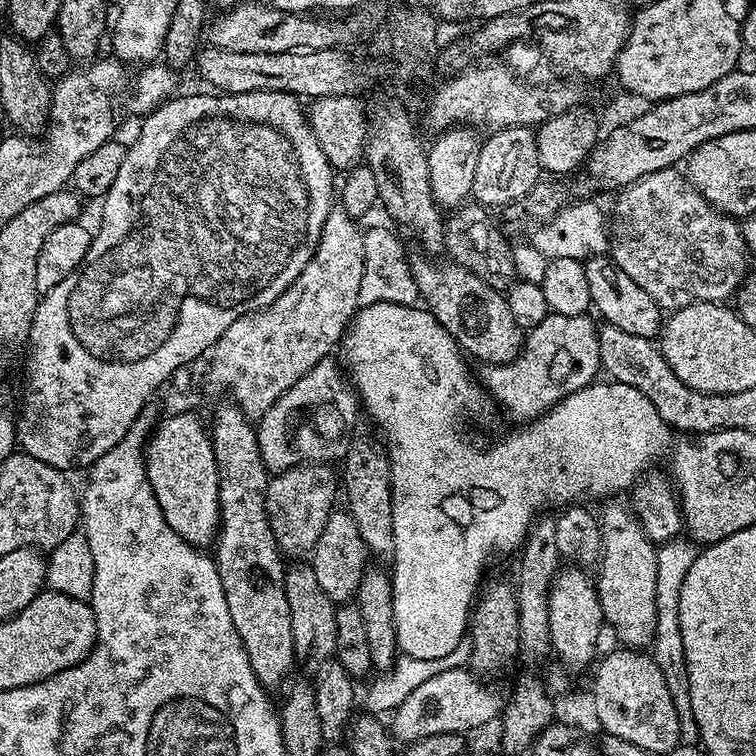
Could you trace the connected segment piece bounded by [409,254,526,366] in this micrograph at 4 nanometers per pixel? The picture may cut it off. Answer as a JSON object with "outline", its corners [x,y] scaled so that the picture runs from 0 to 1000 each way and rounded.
{"outline":[[[561,336],[541,340],[544,362],[549,370],[554,393],[562,406],[579,421],[589,437],[607,456],[611,466],[623,475],[632,475],[643,484],[673,481],[692,460],[694,438],[680,426],[680,415],[675,411],[671,393],[660,384],[640,373],[624,358],[616,357],[602,347],[582,348],[578,343]]]}

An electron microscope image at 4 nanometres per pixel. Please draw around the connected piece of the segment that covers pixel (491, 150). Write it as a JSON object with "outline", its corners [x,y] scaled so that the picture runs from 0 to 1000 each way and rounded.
{"outline":[[[702,168],[663,169],[652,173],[647,185],[635,192],[632,220],[627,224],[623,263],[642,272],[677,270],[692,266],[702,249],[708,249],[717,224],[709,216],[709,176]]]}

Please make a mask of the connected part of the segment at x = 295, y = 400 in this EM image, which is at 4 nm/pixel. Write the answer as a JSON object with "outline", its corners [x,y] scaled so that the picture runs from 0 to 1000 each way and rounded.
{"outline":[[[435,474],[421,479],[421,484],[415,484],[405,493],[399,500],[394,500],[394,505],[389,505],[389,511],[384,511],[384,516],[378,516],[378,521],[373,521],[373,526],[368,526],[368,532],[362,532],[362,537],[357,537],[357,542],[352,542],[352,548],[345,550],[341,560],[337,562],[339,578],[341,579],[341,595],[347,601],[347,611],[356,626],[364,627],[368,624],[377,624],[384,622],[389,616],[396,614],[406,614],[409,611],[417,611],[419,614],[434,614],[440,611],[439,608],[448,610],[460,598],[460,585],[468,575],[468,567],[466,567],[466,560],[471,556],[471,540],[474,545],[474,524],[468,517],[459,496],[452,491],[448,480],[443,481],[443,475]]]}

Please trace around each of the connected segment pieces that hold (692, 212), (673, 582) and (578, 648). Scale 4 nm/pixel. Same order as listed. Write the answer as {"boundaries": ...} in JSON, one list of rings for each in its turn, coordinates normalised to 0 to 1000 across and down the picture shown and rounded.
{"boundaries":[[[[893,221],[877,222],[873,226],[865,226],[864,230],[852,231],[847,237],[841,237],[839,242],[833,242],[829,247],[821,250],[816,255],[816,265],[812,270],[812,280],[807,283],[807,292],[804,296],[806,303],[806,340],[808,348],[813,349],[816,354],[827,358],[829,364],[849,384],[854,385],[854,389],[860,390],[860,394],[865,396],[868,402],[881,413],[890,413],[899,407],[906,407],[910,403],[922,401],[954,401],[962,398],[960,394],[967,396],[978,381],[983,377],[988,360],[991,358],[992,340],[988,335],[988,323],[984,317],[984,312],[980,310],[979,296],[975,290],[962,286],[958,282],[948,279],[942,270],[934,267],[930,257],[914,243],[914,239]]],[[[910,712],[882,714],[868,728],[870,738],[870,786],[868,787],[868,832],[860,853],[860,866],[870,876],[870,886],[876,886],[876,897],[881,897],[881,913],[886,913],[886,923],[892,923],[892,939],[897,939],[899,956],[899,984],[915,987],[926,978],[926,962],[921,959],[918,939],[913,934],[913,886],[907,881],[907,858],[902,849],[902,828],[897,828],[897,791],[902,786],[902,770],[907,770],[907,759],[918,743],[922,721]]],[[[767,749],[742,750],[730,770],[725,792],[730,860],[734,872],[741,872],[757,889],[770,888],[778,877],[782,880],[790,872],[788,856],[794,852],[794,835],[802,831],[784,763],[772,757],[776,755]]]]}

